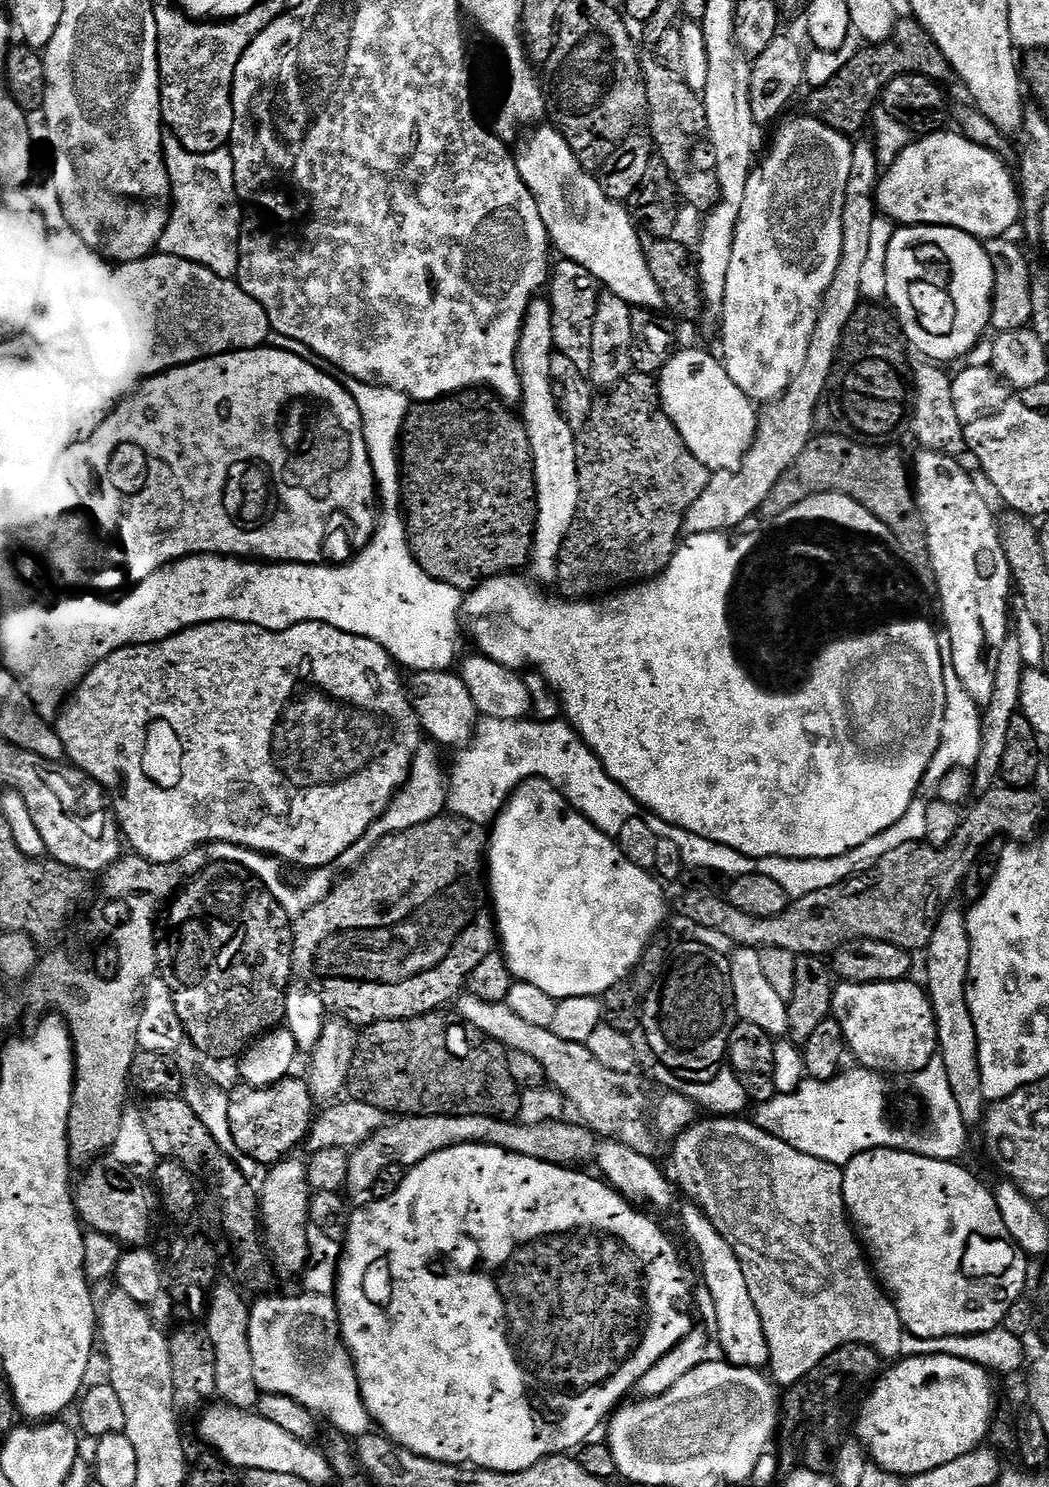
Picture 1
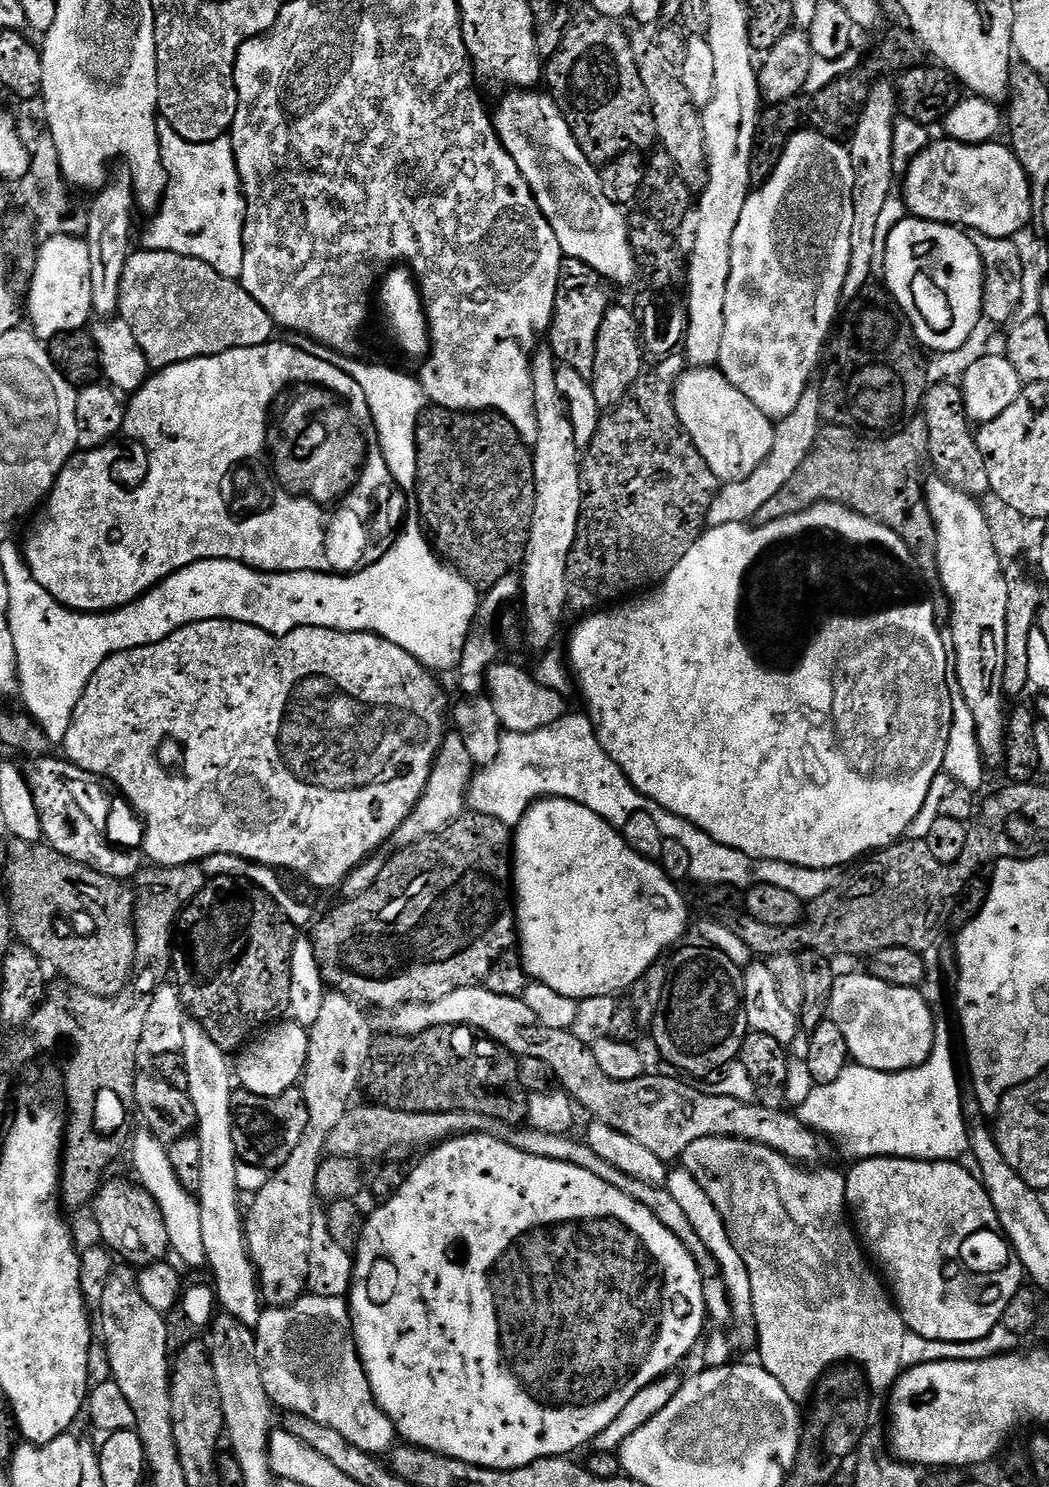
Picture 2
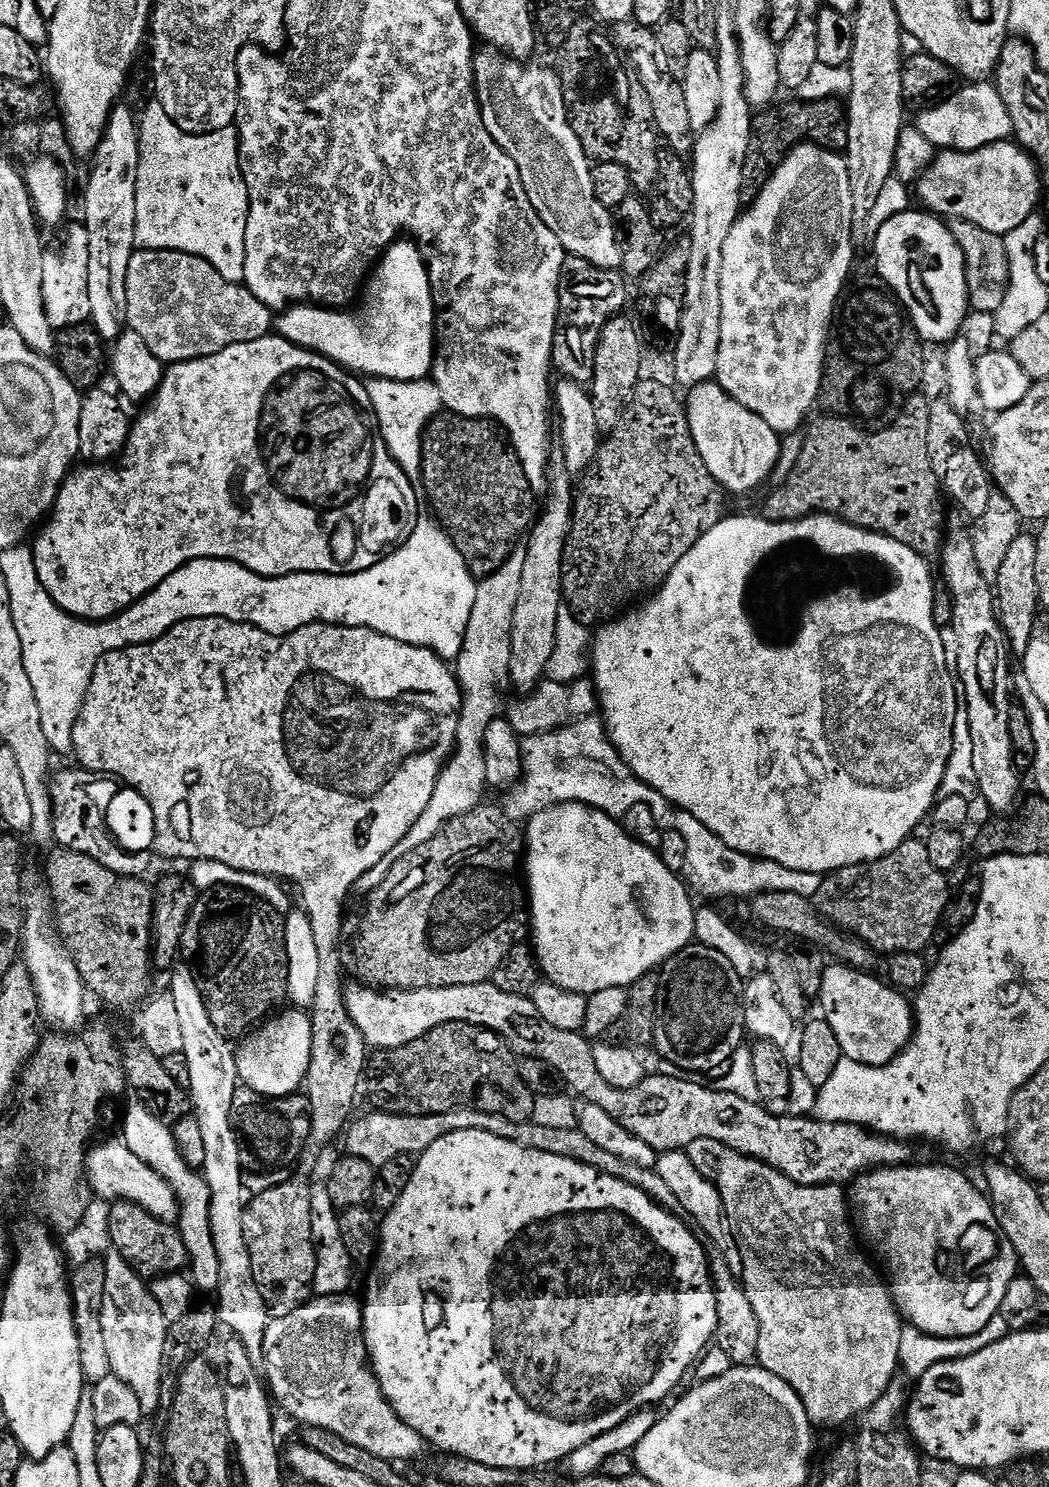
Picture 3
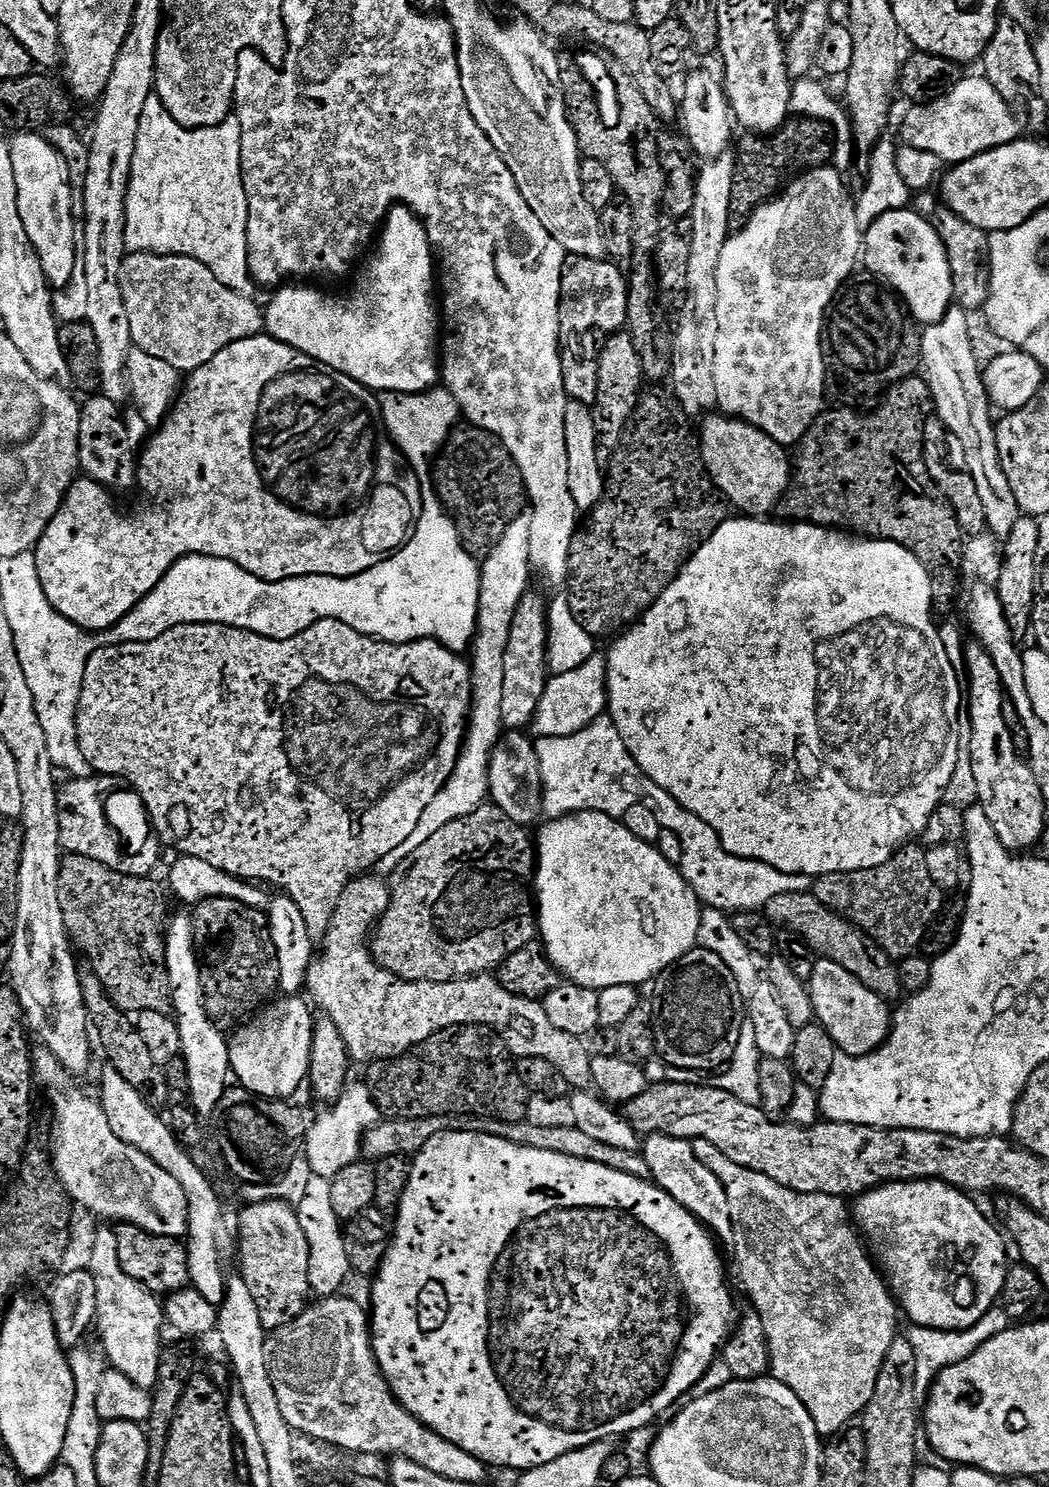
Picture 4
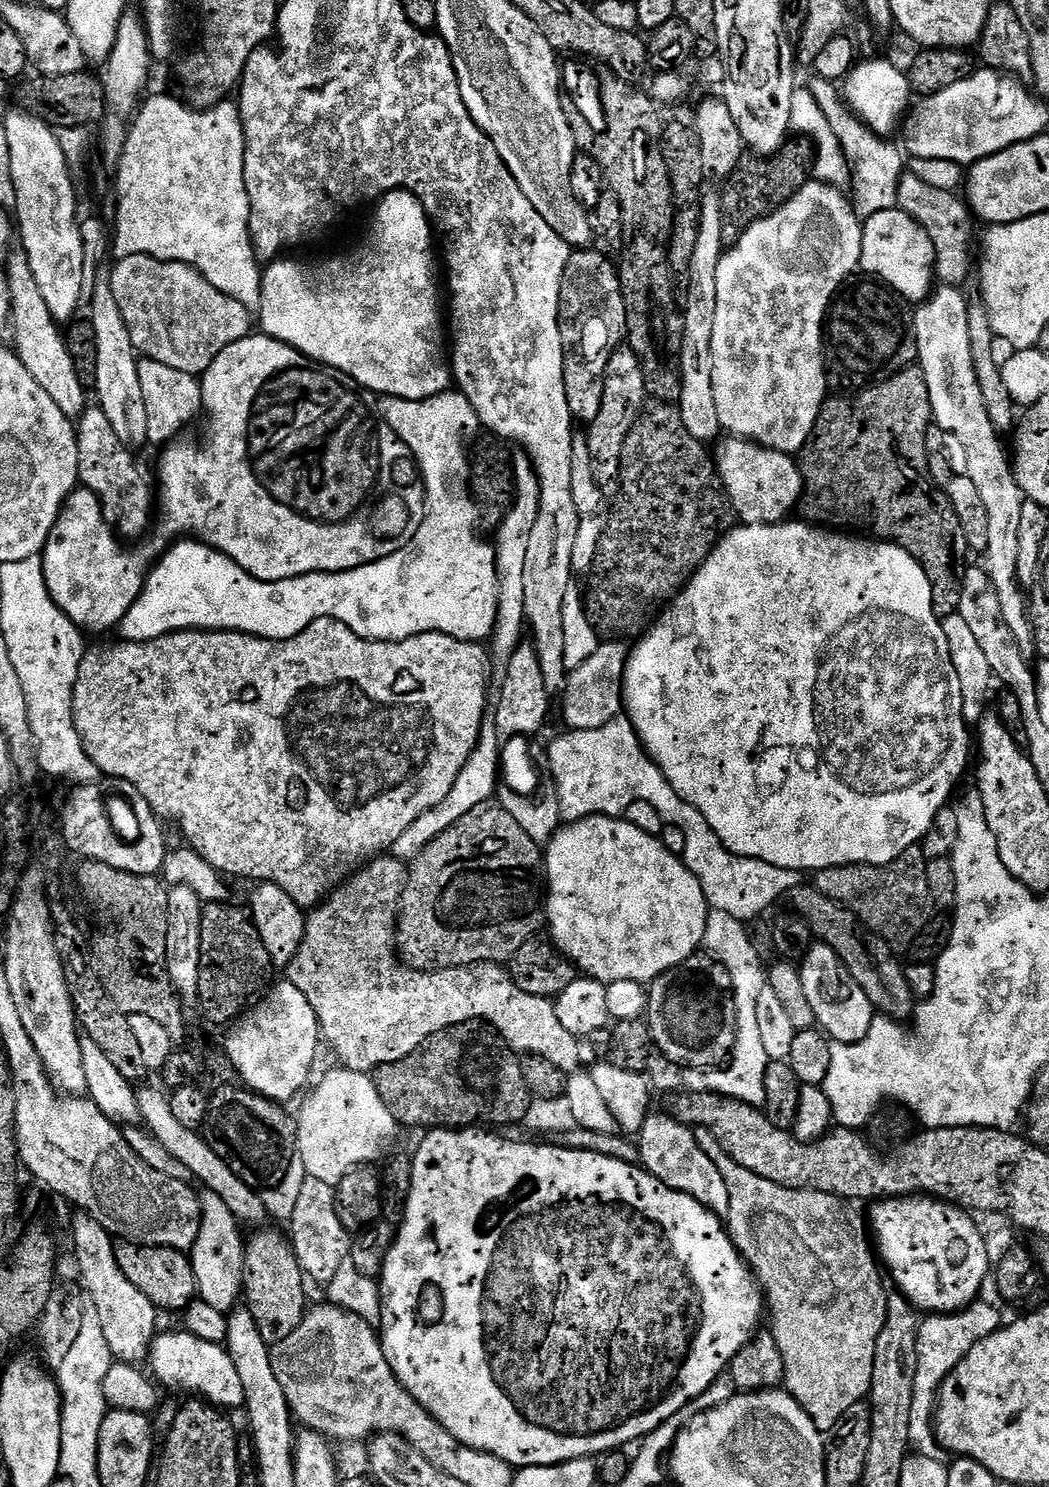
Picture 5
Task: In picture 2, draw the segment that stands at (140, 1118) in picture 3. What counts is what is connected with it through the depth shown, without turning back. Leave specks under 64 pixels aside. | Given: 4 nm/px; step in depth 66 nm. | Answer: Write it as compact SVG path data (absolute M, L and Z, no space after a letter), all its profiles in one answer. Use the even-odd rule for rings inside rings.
M141 1130L136 1137L133 1135L130 1140L130 1148L132 1144L132 1168L136 1171L135 1179L138 1181L139 1187L150 1194L150 1198L154 1198L154 1202L160 1207L162 1218L166 1222L166 1234L168 1235L169 1249L184 1264L189 1264L192 1268L204 1268L207 1265L206 1250L203 1249L202 1231L201 1231L201 1215L199 1214L199 1202L195 1195L185 1191L178 1182L178 1178L174 1174L173 1167L170 1166L170 1158L168 1157L168 1149L152 1132Z

